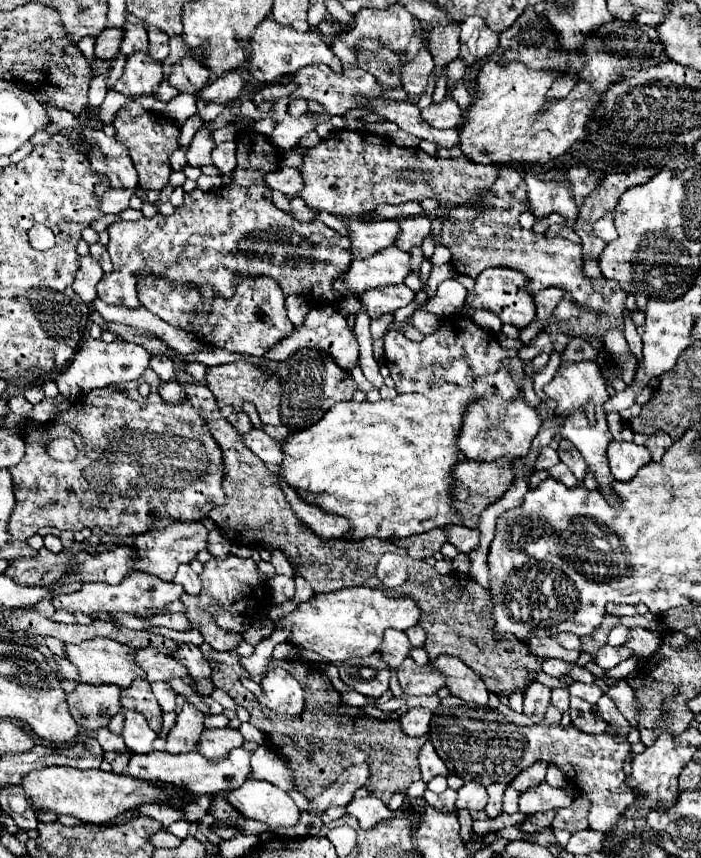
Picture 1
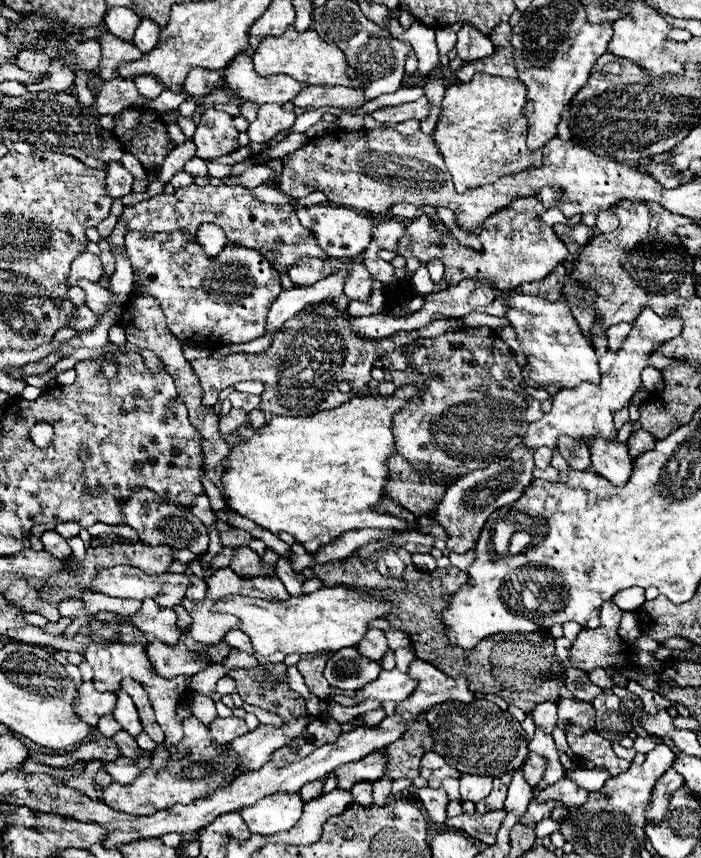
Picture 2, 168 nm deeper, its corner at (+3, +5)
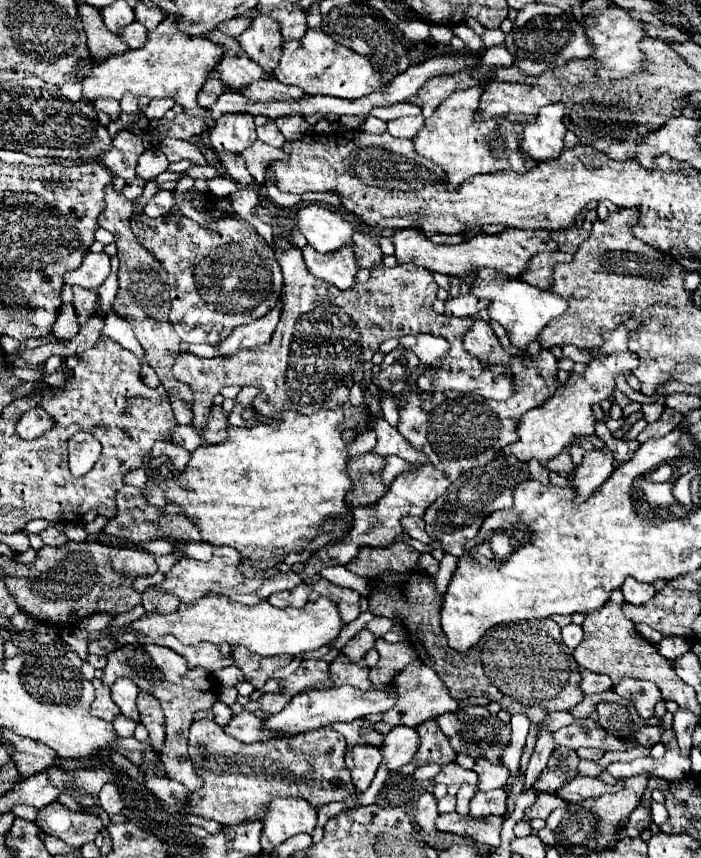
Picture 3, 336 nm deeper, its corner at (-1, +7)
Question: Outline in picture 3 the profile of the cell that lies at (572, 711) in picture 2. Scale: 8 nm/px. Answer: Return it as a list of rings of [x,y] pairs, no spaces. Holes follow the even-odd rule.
[[[552,712],[552,714],[548,714],[548,718],[544,718],[544,722],[542,724],[538,724],[538,728],[548,728],[548,730],[560,730],[560,728],[564,728],[564,726],[570,726],[572,722],[574,722],[576,718],[572,716],[572,712]]]

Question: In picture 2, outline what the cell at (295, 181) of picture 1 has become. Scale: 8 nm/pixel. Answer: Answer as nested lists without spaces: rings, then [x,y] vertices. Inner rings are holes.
[[[252,166],[252,168],[248,168],[246,172],[242,172],[240,176],[230,176],[230,178],[226,180],[226,184],[230,184],[230,186],[240,184],[240,186],[246,186],[246,188],[252,190],[252,188],[256,188],[256,186],[260,186],[260,184],[266,184],[272,174],[274,174],[274,172],[272,172],[268,166]]]

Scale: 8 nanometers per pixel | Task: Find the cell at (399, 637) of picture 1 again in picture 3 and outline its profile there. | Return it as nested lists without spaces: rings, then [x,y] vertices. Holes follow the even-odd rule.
[[[360,630],[352,640],[348,640],[348,644],[342,648],[342,652],[352,660],[352,662],[360,662],[368,650],[372,650],[376,646],[376,636],[370,630]]]

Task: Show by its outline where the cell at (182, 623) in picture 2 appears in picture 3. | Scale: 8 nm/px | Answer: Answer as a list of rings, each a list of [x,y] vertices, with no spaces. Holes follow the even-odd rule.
[[[204,596],[190,604],[180,604],[174,614],[144,614],[138,622],[132,624],[134,630],[146,634],[148,638],[160,638],[164,634],[176,636],[182,644],[198,646],[200,642],[222,644],[228,642],[232,646],[246,646],[250,652],[260,656],[276,656],[276,654],[300,654],[318,650],[324,644],[330,644],[338,638],[344,622],[340,618],[338,606],[328,602],[328,598],[318,598],[316,602],[308,602],[302,608],[276,608],[270,602],[262,600],[256,606],[232,604],[224,596]]]

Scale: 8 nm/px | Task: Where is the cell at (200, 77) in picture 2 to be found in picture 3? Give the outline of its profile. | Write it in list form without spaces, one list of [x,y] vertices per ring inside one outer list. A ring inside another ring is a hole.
[[[212,76],[208,78],[208,82],[202,86],[200,94],[198,94],[198,104],[204,108],[210,108],[214,104],[214,100],[224,92],[224,84],[220,82],[220,78]]]

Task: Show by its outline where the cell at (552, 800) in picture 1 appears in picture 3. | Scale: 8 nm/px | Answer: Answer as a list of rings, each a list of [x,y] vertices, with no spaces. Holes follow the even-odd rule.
[[[578,776],[578,778],[572,778],[568,780],[556,794],[564,800],[570,800],[570,802],[582,802],[586,798],[596,798],[596,796],[602,796],[602,794],[614,794],[616,790],[622,788],[622,782],[616,782],[616,784],[606,784],[606,782],[600,782],[596,778],[584,778],[584,776]]]

